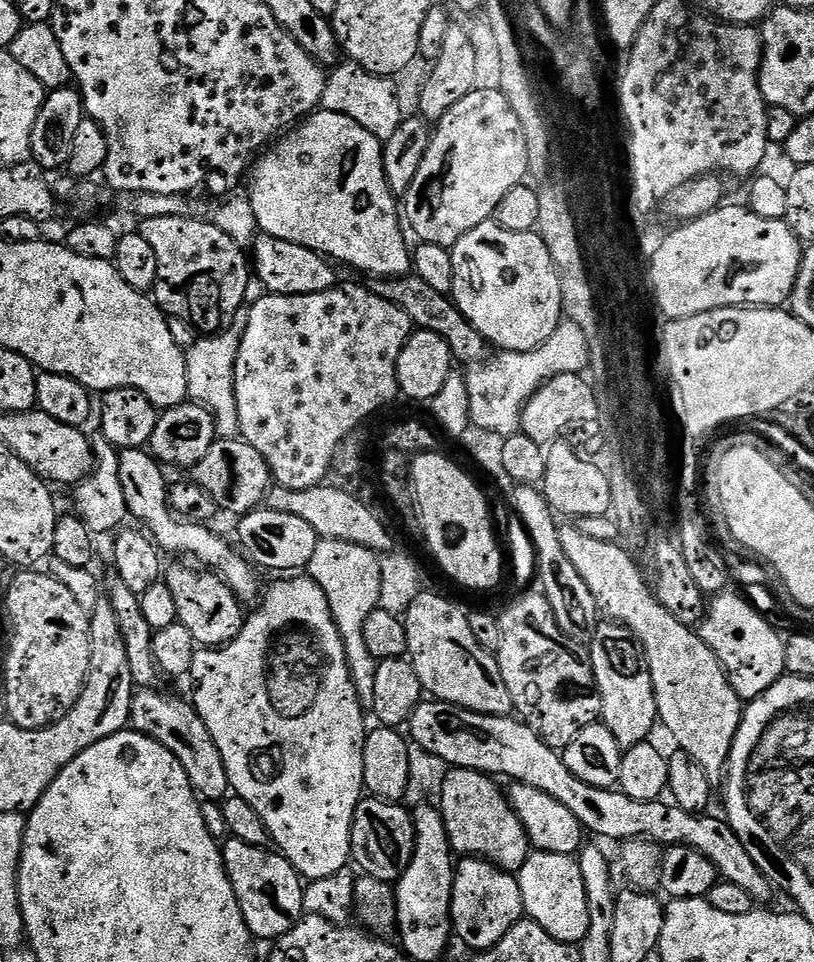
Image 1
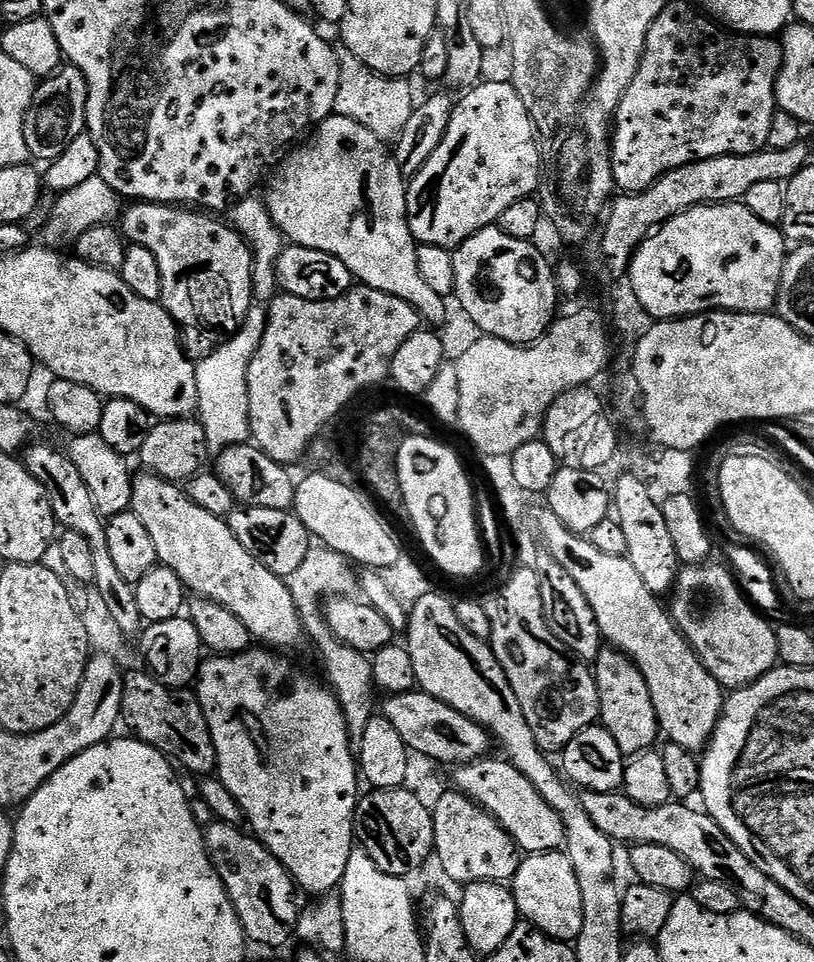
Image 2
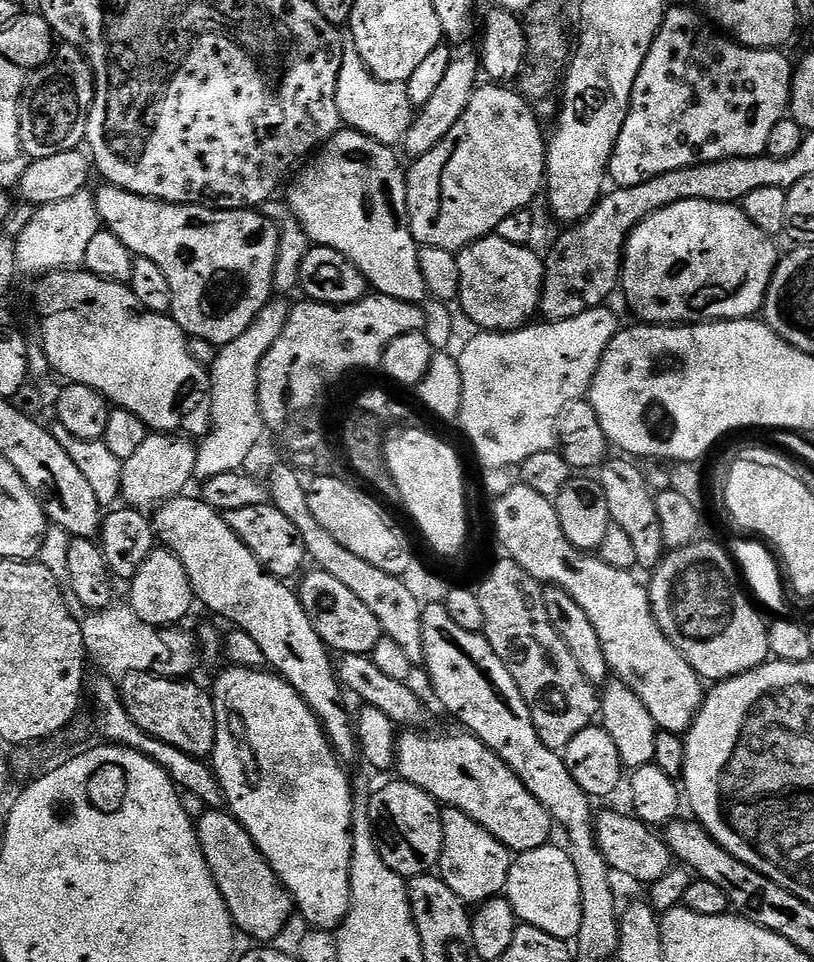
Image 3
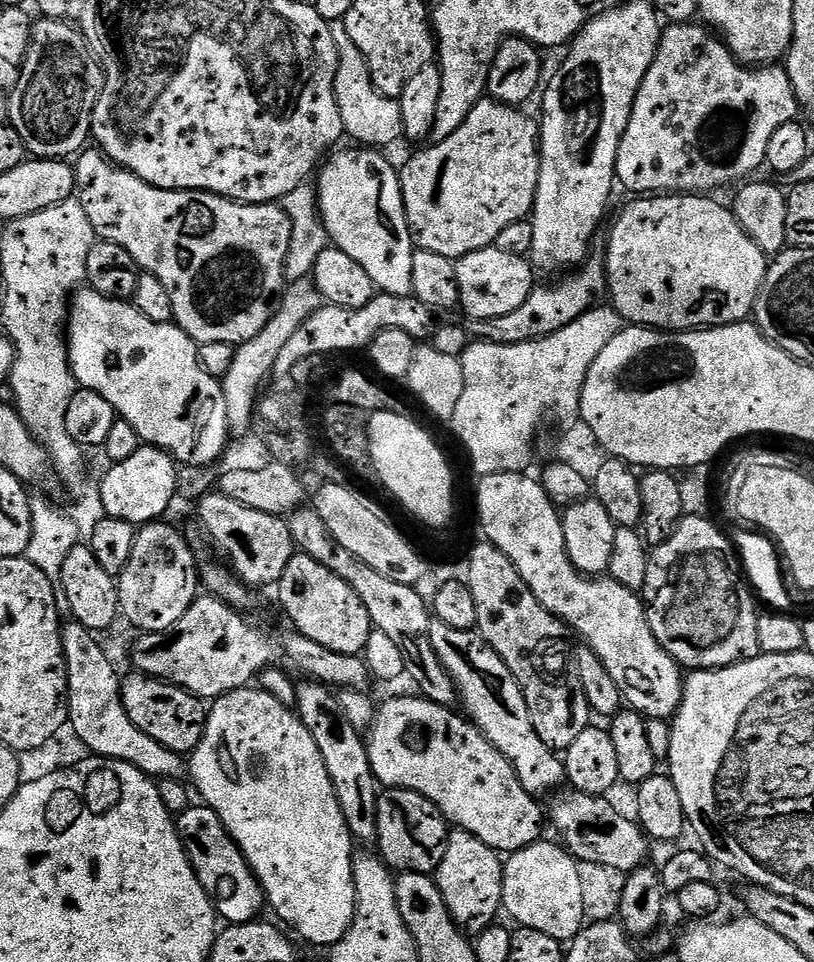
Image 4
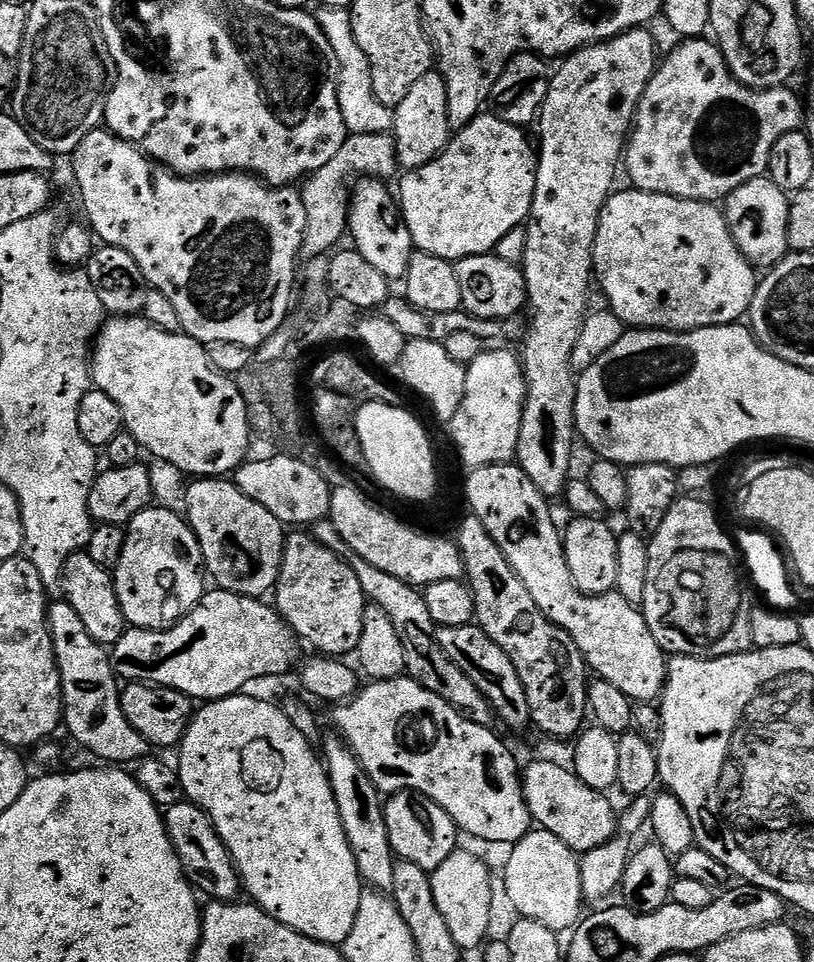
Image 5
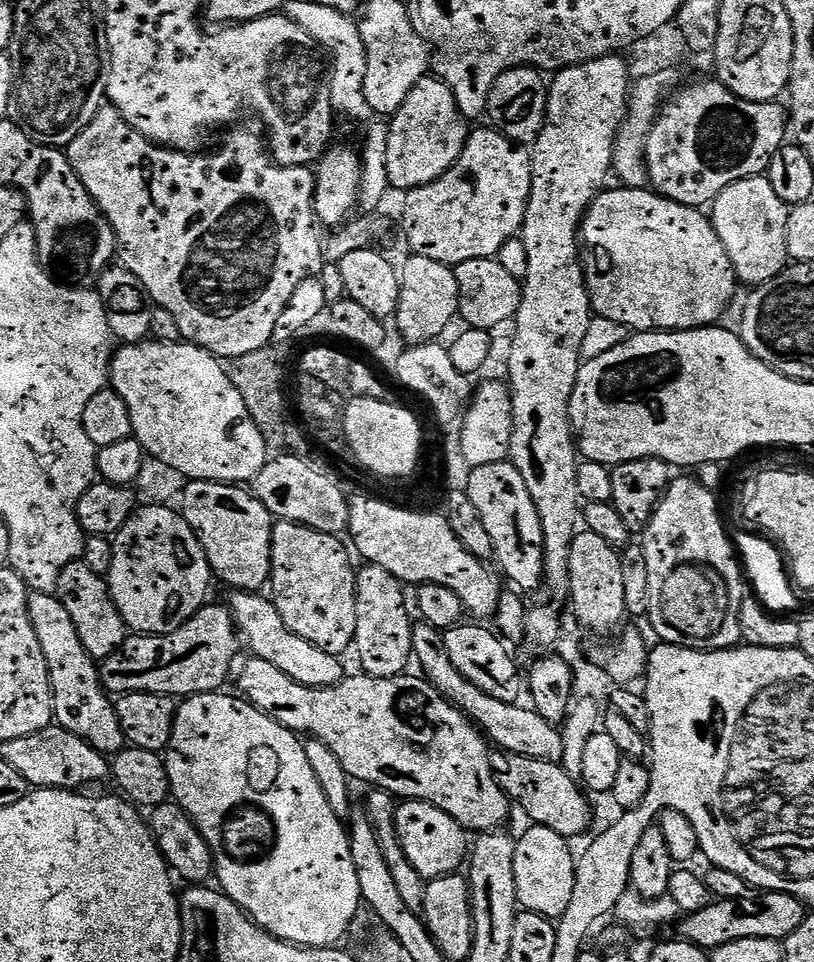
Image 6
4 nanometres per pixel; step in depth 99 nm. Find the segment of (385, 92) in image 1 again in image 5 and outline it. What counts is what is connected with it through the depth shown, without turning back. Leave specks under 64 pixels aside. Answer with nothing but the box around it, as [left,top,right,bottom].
[315,8,393,135]

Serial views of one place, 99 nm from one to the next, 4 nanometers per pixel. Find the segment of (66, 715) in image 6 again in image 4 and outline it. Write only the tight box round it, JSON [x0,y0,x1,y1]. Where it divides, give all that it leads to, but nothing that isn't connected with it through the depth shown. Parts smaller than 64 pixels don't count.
[62,622,186,780]

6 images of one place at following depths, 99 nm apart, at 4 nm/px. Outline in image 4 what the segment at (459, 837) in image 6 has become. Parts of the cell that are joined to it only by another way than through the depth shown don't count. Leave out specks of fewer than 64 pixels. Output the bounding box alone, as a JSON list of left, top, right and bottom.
[376,788,450,873]

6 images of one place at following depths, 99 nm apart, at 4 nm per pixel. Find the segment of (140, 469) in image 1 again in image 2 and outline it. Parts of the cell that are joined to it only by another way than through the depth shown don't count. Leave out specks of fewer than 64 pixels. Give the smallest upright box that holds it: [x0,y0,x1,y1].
[130,470,304,650]

